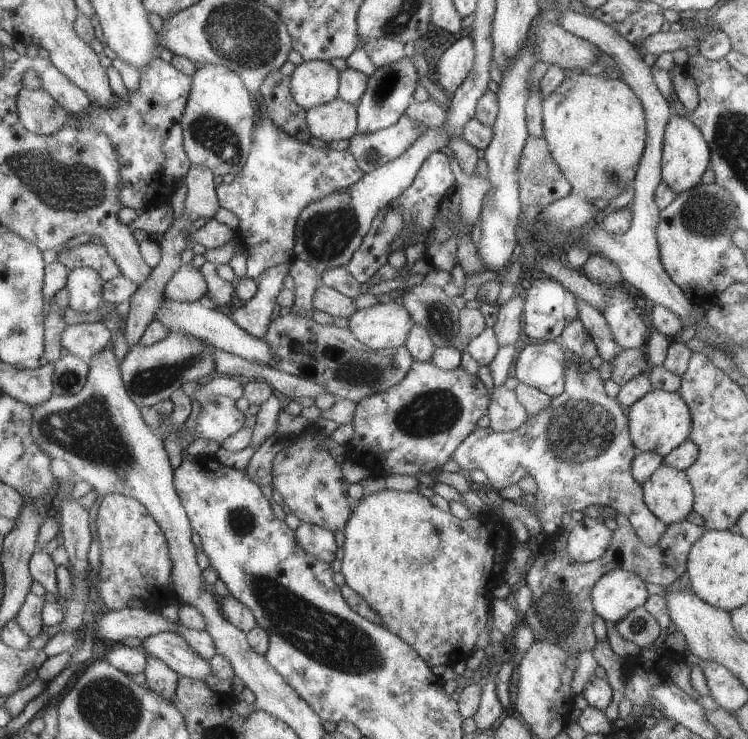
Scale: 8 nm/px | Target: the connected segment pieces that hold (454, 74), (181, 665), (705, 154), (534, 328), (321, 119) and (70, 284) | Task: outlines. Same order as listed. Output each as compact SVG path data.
M470 33L463 35L452 43L438 60L436 72L438 83L449 94L454 94L456 89L464 82L474 66L475 46Z
M158 633L141 641L149 656L165 662L179 675L205 680L212 674L210 663L198 656L180 633Z
M672 114L667 122L663 138L663 155L661 158L662 180L676 194L694 188L704 180L705 172L711 166L711 152L701 130L688 116Z
M544 276L536 279L527 290L523 304L524 335L534 340L554 341L573 320L579 318L577 296L566 290L560 282Z
M339 96L329 103L307 109L306 120L311 136L326 143L350 140L357 132L357 106Z
M78 267L68 272L65 289L69 294L69 306L79 313L95 311L104 302L103 300L103 278L90 267Z

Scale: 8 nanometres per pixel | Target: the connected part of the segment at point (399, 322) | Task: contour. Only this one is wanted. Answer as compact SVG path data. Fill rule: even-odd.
M396 301L358 309L348 320L354 336L375 351L403 347L414 326L408 310Z

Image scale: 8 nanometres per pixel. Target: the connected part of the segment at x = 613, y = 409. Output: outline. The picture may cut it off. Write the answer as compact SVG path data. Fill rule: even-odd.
M565 350L567 354L567 369L565 370L565 391L553 397L550 406L537 415L536 417L527 418L520 428L517 428L515 431L506 431L503 433L494 432L490 427L485 429L478 427L472 431L472 434L469 434L461 443L458 448L452 453L452 458L460 465L462 470L482 470L486 474L490 486L494 488L493 490L499 492L506 486L511 484L516 484L519 480L522 480L525 476L532 476L537 482L538 491L535 494L537 498L537 503L535 506L535 515L540 522L541 532L546 535L554 534L557 529L561 528L561 516L566 514L566 512L572 512L572 510L584 510L590 505L594 504L603 504L604 506L611 506L614 510L617 510L618 513L622 513L628 517L628 520L632 523L633 529L636 530L636 534L640 537L640 540L648 546L654 546L658 544L658 541L661 539L661 536L665 533L667 529L667 524L663 523L657 516L654 516L648 506L646 506L645 500L643 499L643 488L642 485L633 477L631 471L631 464L633 458L636 458L636 455L640 451L634 446L632 442L630 433L629 433L629 418L624 414L622 410L622 405L617 401L606 395L604 391L604 380L600 378L600 372L587 366L586 363L580 362L579 358L572 352Z

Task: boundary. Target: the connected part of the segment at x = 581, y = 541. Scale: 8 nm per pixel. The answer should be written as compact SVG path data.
M584 517L576 522L567 537L569 555L575 561L587 563L604 556L613 539L613 531L603 520Z

